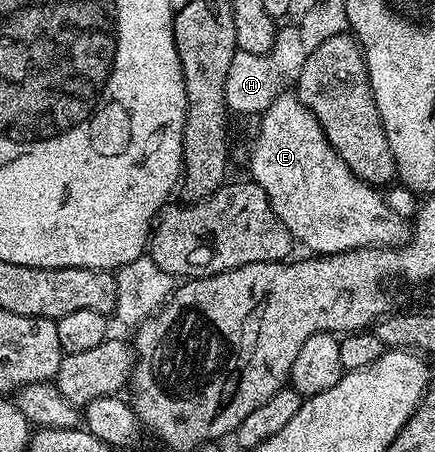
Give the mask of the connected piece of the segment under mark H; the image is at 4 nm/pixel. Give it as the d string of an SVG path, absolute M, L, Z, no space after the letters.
M283 26L274 48L269 54L235 50L229 65L228 78L225 79L225 103L227 109L238 115L260 115L277 99L279 94L293 86L308 55L301 42L297 26Z

